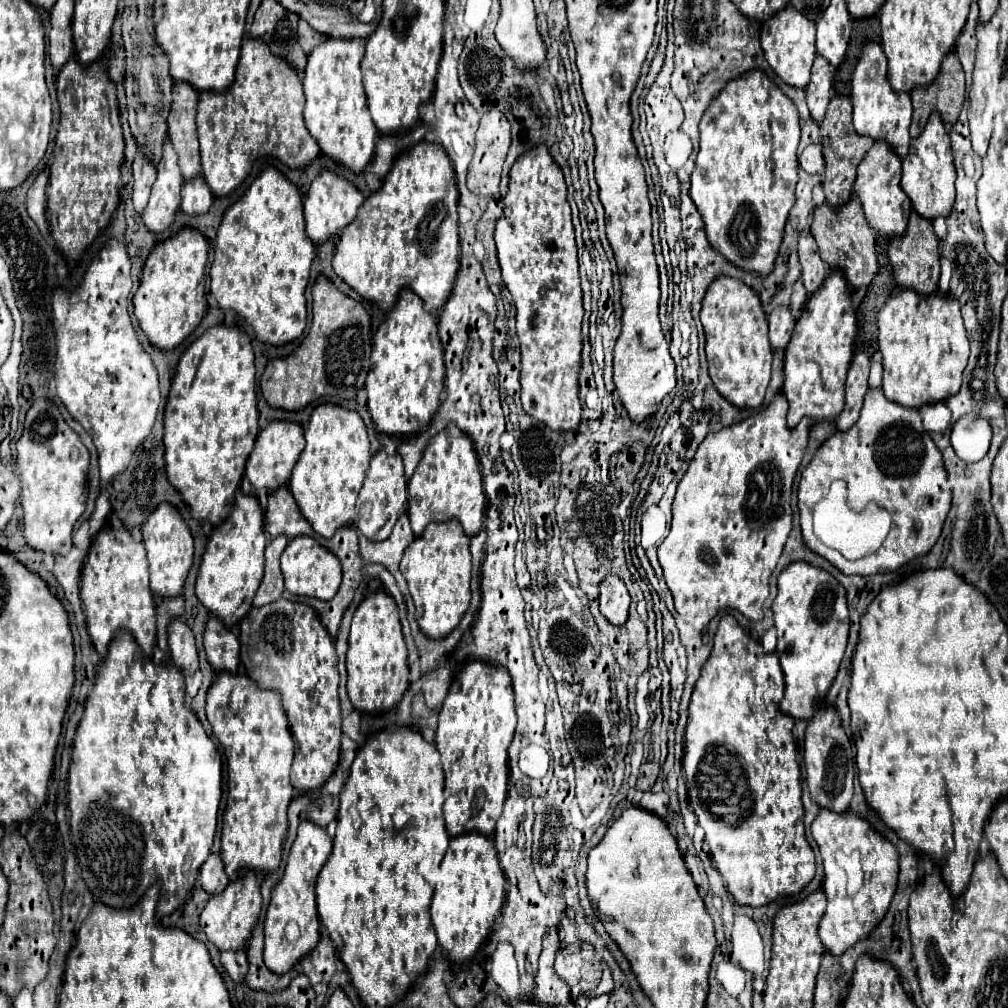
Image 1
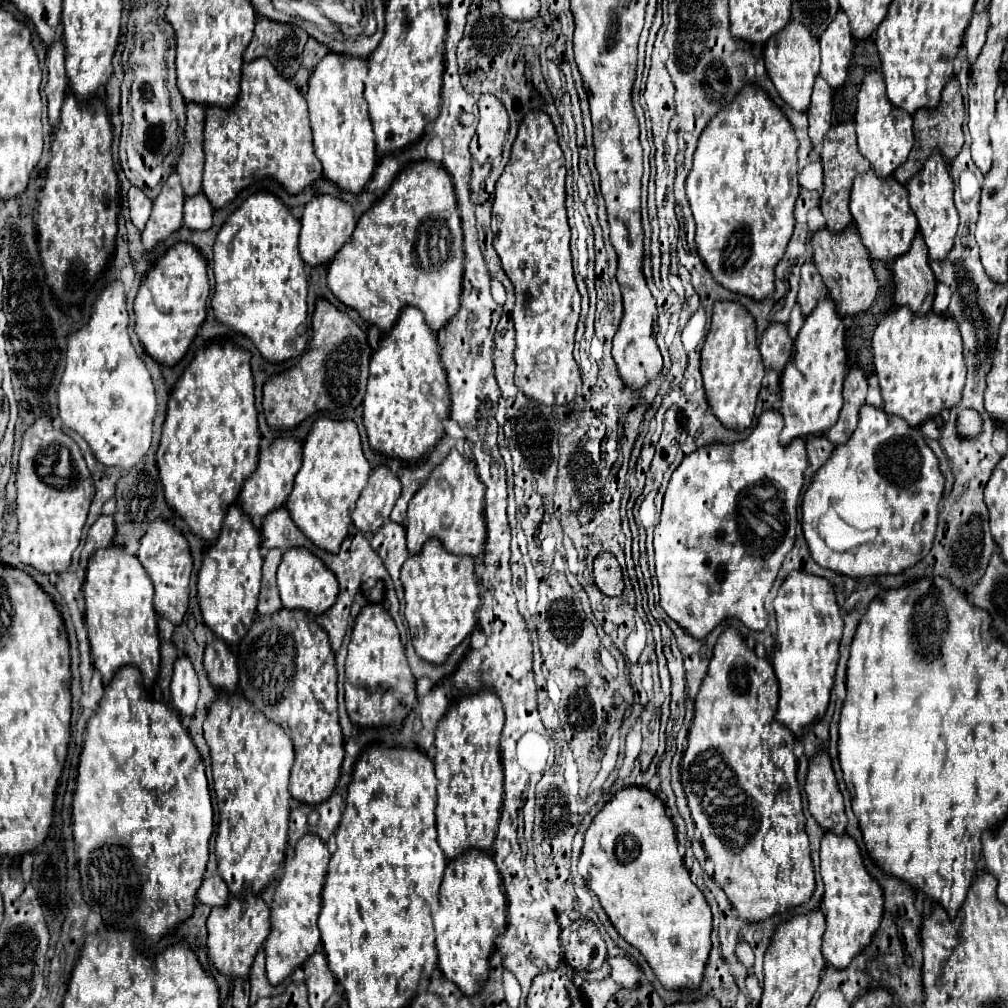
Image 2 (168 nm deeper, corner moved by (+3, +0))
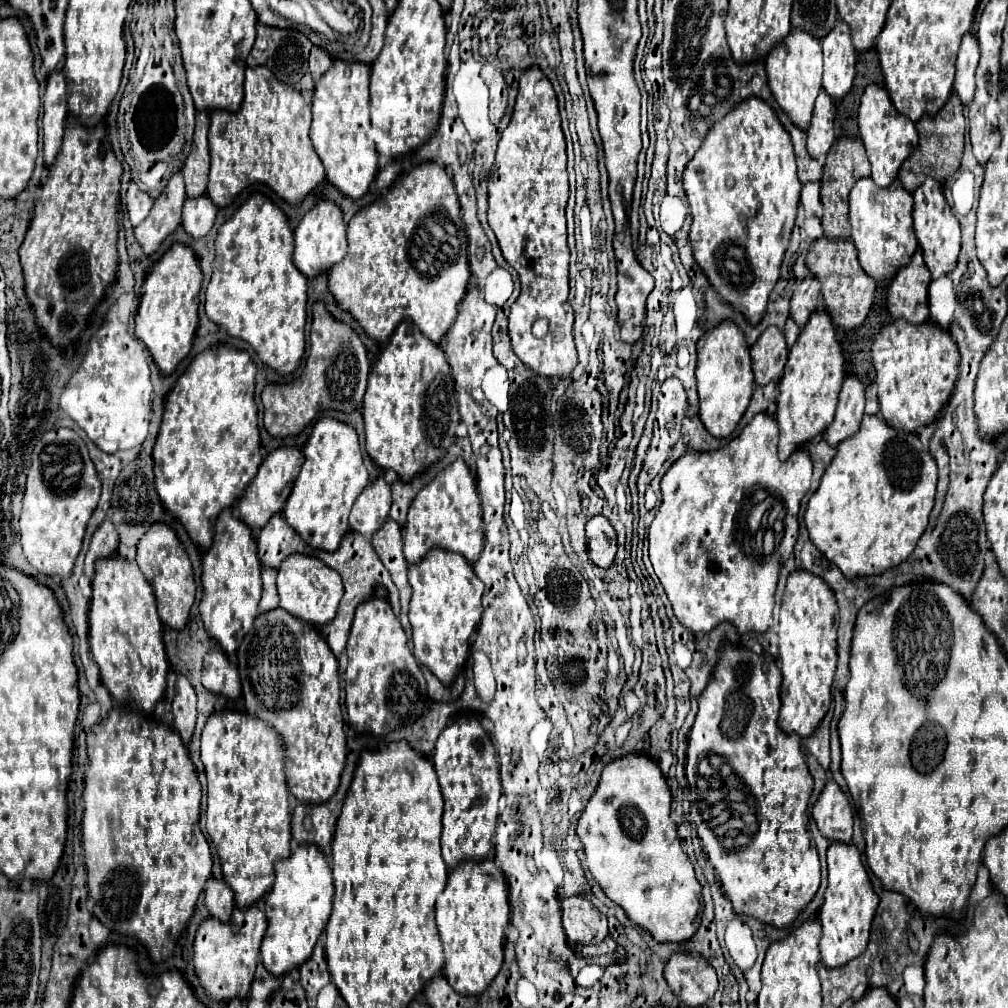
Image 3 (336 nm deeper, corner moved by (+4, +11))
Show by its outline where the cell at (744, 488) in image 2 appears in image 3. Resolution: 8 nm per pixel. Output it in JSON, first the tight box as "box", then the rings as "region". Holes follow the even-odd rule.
{"box":[649,414,811,634],"region":[[[757,414],[757,418],[753,418],[741,430],[741,434],[737,438],[733,438],[727,446],[723,446],[719,450],[711,450],[709,454],[697,454],[697,450],[687,450],[679,460],[673,462],[673,466],[667,470],[667,474],[661,480],[661,504],[659,504],[657,516],[653,518],[653,522],[649,526],[649,558],[651,558],[651,564],[655,568],[655,574],[661,582],[661,586],[665,588],[665,594],[673,606],[677,620],[691,632],[707,634],[723,620],[733,622],[739,632],[767,632],[773,622],[775,586],[777,586],[779,568],[789,558],[793,544],[797,540],[797,530],[799,530],[797,514],[799,514],[801,500],[807,494],[809,484],[811,484],[811,458],[809,458],[809,454],[805,450],[795,450],[789,460],[781,462],[777,456],[777,440],[779,440],[777,420],[769,414]]]}

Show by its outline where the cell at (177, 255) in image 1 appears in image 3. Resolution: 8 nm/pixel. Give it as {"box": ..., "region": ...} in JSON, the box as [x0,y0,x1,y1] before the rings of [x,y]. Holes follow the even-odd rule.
{"box":[135,244,203,374],"region":[[[173,244],[153,264],[143,282],[139,308],[135,314],[135,336],[149,348],[155,364],[165,374],[171,374],[191,350],[191,340],[199,324],[197,296],[201,292],[201,282],[203,272],[199,268],[197,256],[185,244]]]}

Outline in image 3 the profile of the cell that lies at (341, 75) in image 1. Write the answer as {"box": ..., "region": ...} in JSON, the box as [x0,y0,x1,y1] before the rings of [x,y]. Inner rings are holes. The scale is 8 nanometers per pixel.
{"box":[311,60,377,198],"region":[[[333,60],[331,68],[315,82],[313,90],[313,122],[311,122],[311,142],[315,152],[319,154],[325,170],[327,180],[337,186],[349,198],[361,198],[371,180],[377,174],[377,149],[373,142],[373,126],[371,126],[371,70],[365,62],[343,62]]]}

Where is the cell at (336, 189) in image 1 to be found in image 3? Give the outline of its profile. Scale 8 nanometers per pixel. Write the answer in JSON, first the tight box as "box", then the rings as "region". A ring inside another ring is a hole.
{"box":[293,200,347,278],"region":[[[319,200],[299,222],[295,228],[295,254],[293,262],[295,266],[307,276],[313,278],[319,272],[327,272],[333,264],[341,262],[347,254],[347,238],[345,238],[345,222],[343,222],[343,210],[329,202]]]}

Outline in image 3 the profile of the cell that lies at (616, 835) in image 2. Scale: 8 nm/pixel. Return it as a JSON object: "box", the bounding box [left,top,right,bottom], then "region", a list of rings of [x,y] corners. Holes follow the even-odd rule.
{"box":[577,754,703,944],"region":[[[629,754],[605,766],[599,786],[579,818],[577,836],[585,848],[587,866],[605,896],[617,906],[621,906],[637,926],[641,926],[653,936],[655,942],[683,944],[691,940],[699,930],[699,912],[703,906],[703,896],[701,884],[697,882],[693,872],[693,864],[681,848],[677,826],[669,814],[671,792],[657,762],[641,754]]]}

